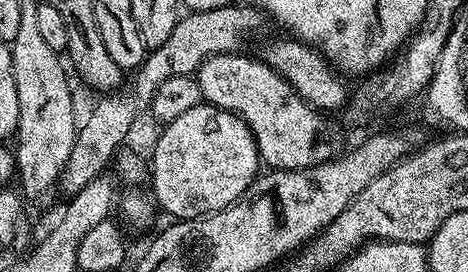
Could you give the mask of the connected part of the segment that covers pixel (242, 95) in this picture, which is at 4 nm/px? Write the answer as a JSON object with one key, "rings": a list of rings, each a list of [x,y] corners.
{"rings":[[[216,53],[199,65],[196,78],[203,100],[238,115],[246,122],[258,146],[258,158],[267,168],[291,171],[335,158],[334,135],[329,125],[322,123],[323,116],[304,102],[300,93],[296,93],[276,69],[262,62],[261,58],[254,56],[253,59],[244,54]]]}

